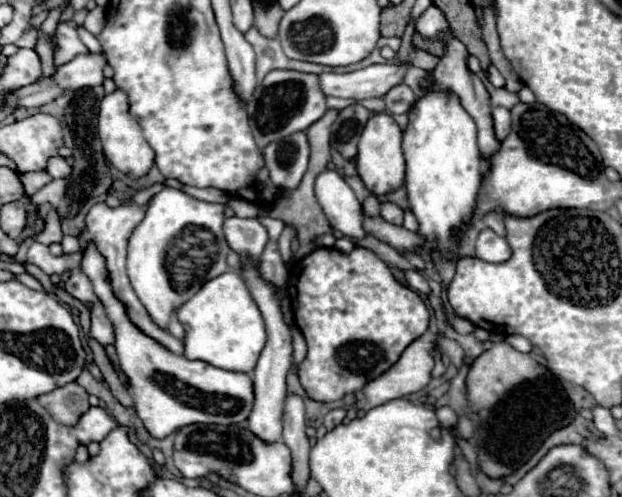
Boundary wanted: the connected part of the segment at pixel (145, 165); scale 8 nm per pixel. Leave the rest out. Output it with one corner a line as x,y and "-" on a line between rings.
115,90
111,94
105,94
105,98
99,104
99,124
97,124
97,132
101,138
101,146
103,146
103,154
105,158
123,174
131,176
131,178
141,178
149,172
149,168
153,166
153,150
151,146
145,142
143,130
139,126
139,122
129,114
129,104
127,104
127,94
123,90

